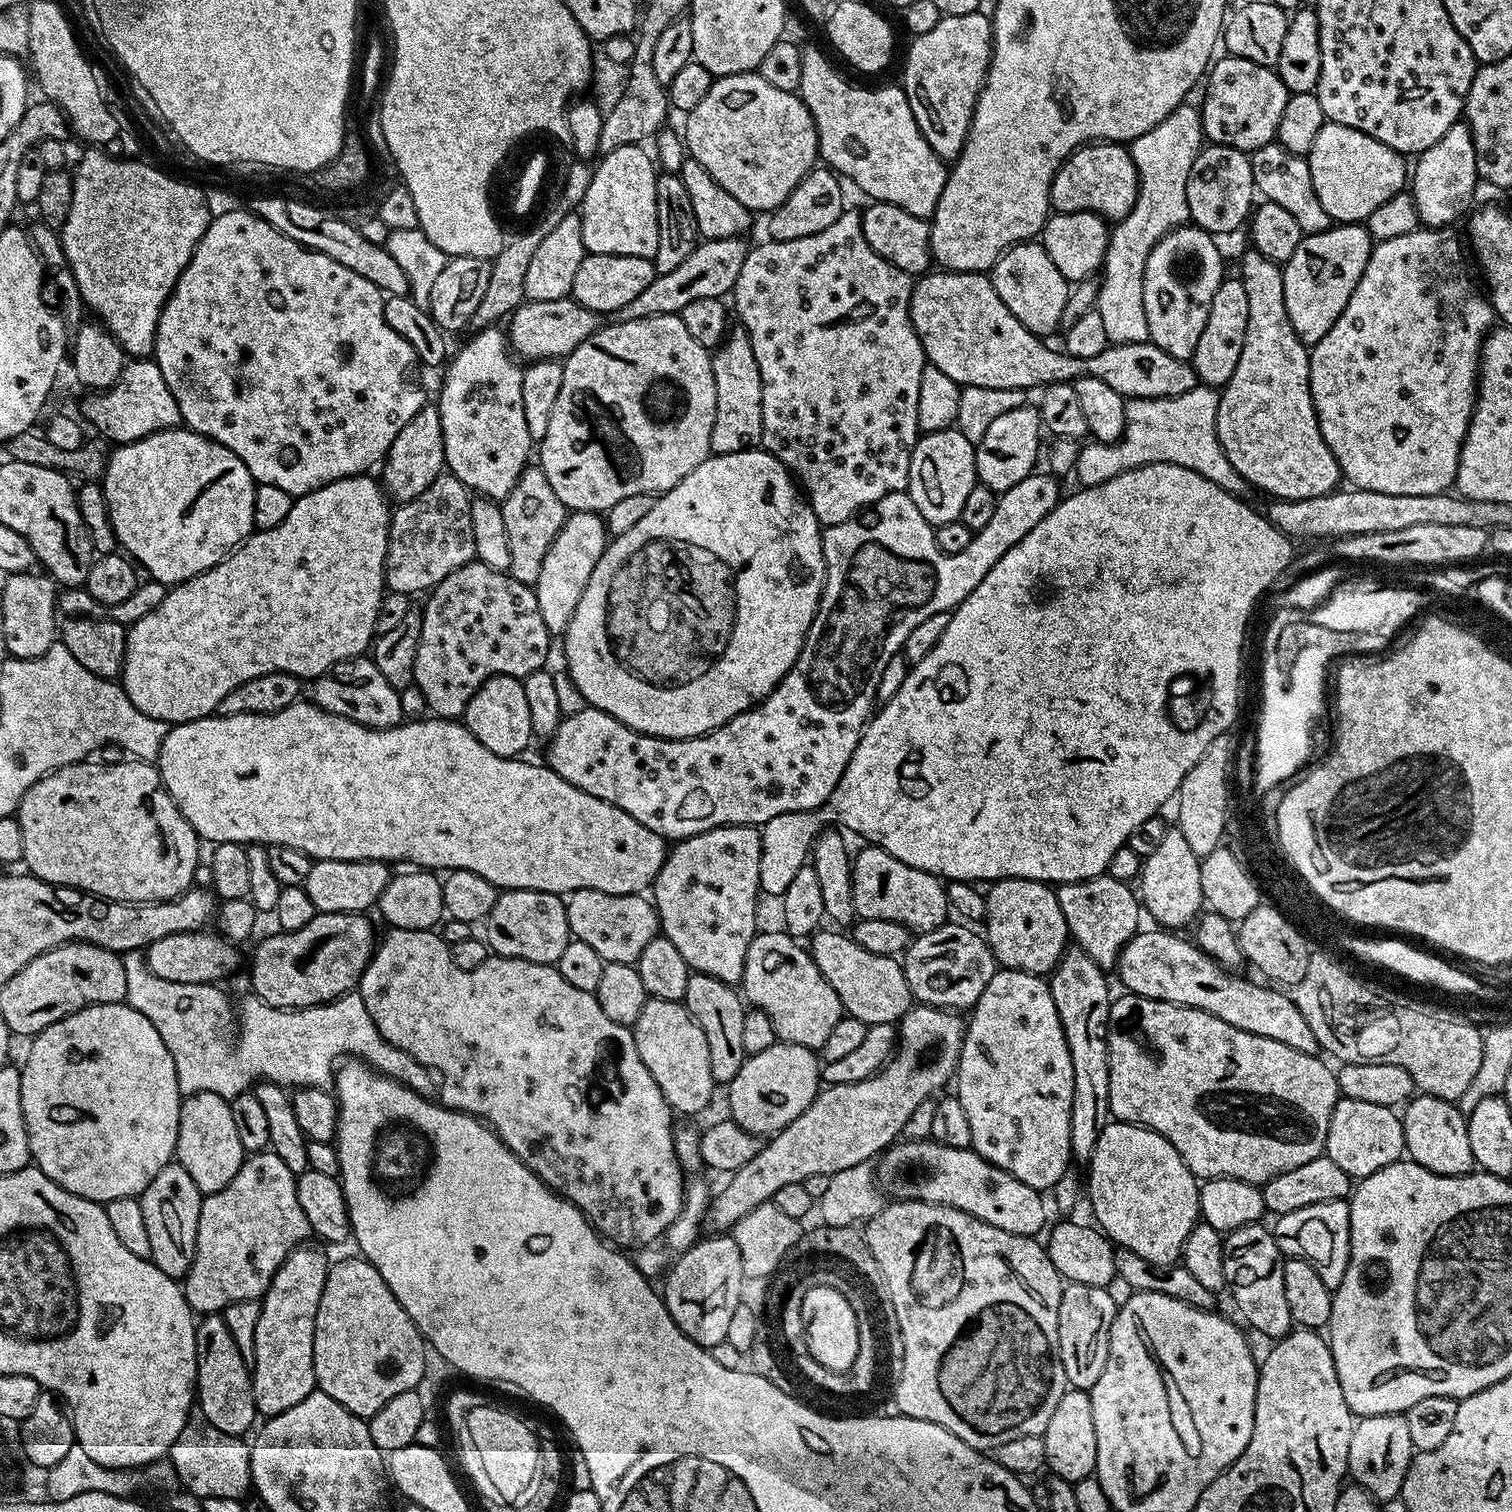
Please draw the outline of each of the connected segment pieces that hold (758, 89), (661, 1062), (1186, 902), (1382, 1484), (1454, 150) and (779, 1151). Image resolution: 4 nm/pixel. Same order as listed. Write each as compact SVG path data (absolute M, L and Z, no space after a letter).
M755 71L713 79L710 94L685 120L682 139L687 155L754 214L770 214L782 206L818 160L820 143L804 101L797 93L770 86Z
M649 998L631 1029L638 1046L638 1058L642 1058L646 1070L650 1070L654 1082L658 1082L658 1090L662 1090L670 1107L677 1113L702 1111L711 1102L718 1081L710 1074L710 1046L706 1046L706 1034L702 1034L702 1026L698 1026L683 1003Z
M1169 827L1166 838L1162 838L1154 854L1143 857L1138 877L1138 896L1143 907L1157 920L1157 925L1168 930L1184 930L1201 915L1205 907L1202 894L1202 874L1200 873L1201 857L1190 850L1186 838L1182 838L1179 827Z
M1403 1414L1394 1416L1366 1416L1357 1419L1350 1434L1348 1476L1373 1496L1378 1502L1396 1500L1406 1478L1406 1470L1412 1465L1414 1449L1410 1442L1410 1430Z
M1457 122L1450 126L1450 130L1430 146L1430 150L1419 153L1415 160L1410 168L1410 191L1416 203L1419 223L1430 228L1455 225L1460 212L1467 213L1473 207L1472 195L1478 185L1476 147L1467 123Z
M917 1003L898 1021L898 1047L893 1051L889 1061L880 1069L876 1075L866 1078L862 1082L854 1082L853 1084L833 1084L825 1087L817 1092L814 1102L810 1102L810 1106L802 1114L798 1114L798 1118L794 1118L794 1122L790 1122L782 1131L775 1133L765 1143L762 1150L758 1150L758 1154L754 1154L754 1158L750 1158L750 1162L746 1162L746 1166L742 1166L736 1172L731 1173L727 1177L728 1180L720 1188L720 1193L713 1195L708 1202L708 1208L704 1211L702 1228L708 1234L724 1234L729 1230L735 1229L736 1224L742 1218L746 1218L746 1214L750 1214L758 1206L769 1203L774 1194L778 1194L778 1190L782 1190L782 1186L790 1186L791 1184L803 1184L806 1178L810 1178L813 1174L826 1174L832 1177L834 1173L842 1170L850 1170L850 1166L858 1166L859 1164L869 1163L873 1158L879 1157L884 1149L897 1143L898 1137L903 1133L906 1122L910 1122L910 1114L914 1114L914 1110L918 1110L918 1106L922 1106L922 1102L933 1099L941 1091L940 1087L944 1083L951 1081L956 1075L956 1067L960 1061L960 1051L964 1045L964 1033L966 1031L966 1020L959 1011L949 1010L947 1008L932 1008L929 1004Z

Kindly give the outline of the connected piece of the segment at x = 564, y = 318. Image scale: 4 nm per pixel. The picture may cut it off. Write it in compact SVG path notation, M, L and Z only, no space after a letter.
M571 298L550 302L528 300L511 314L506 324L506 335L511 351L521 361L531 362L549 358L566 358L601 326L601 313L591 312L589 308Z

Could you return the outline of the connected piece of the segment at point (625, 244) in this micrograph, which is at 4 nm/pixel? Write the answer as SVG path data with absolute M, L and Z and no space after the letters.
M627 144L599 157L590 186L578 205L582 242L591 254L618 254L652 260L658 254L657 165L640 144Z

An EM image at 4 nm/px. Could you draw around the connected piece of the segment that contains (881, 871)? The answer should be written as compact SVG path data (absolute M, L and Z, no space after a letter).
M864 846L860 853L855 853L852 889L859 919L886 918L886 922L906 926L912 934L934 930L946 923L950 916L948 890L941 877L914 866L906 866L906 862L898 862L898 858L875 846Z

